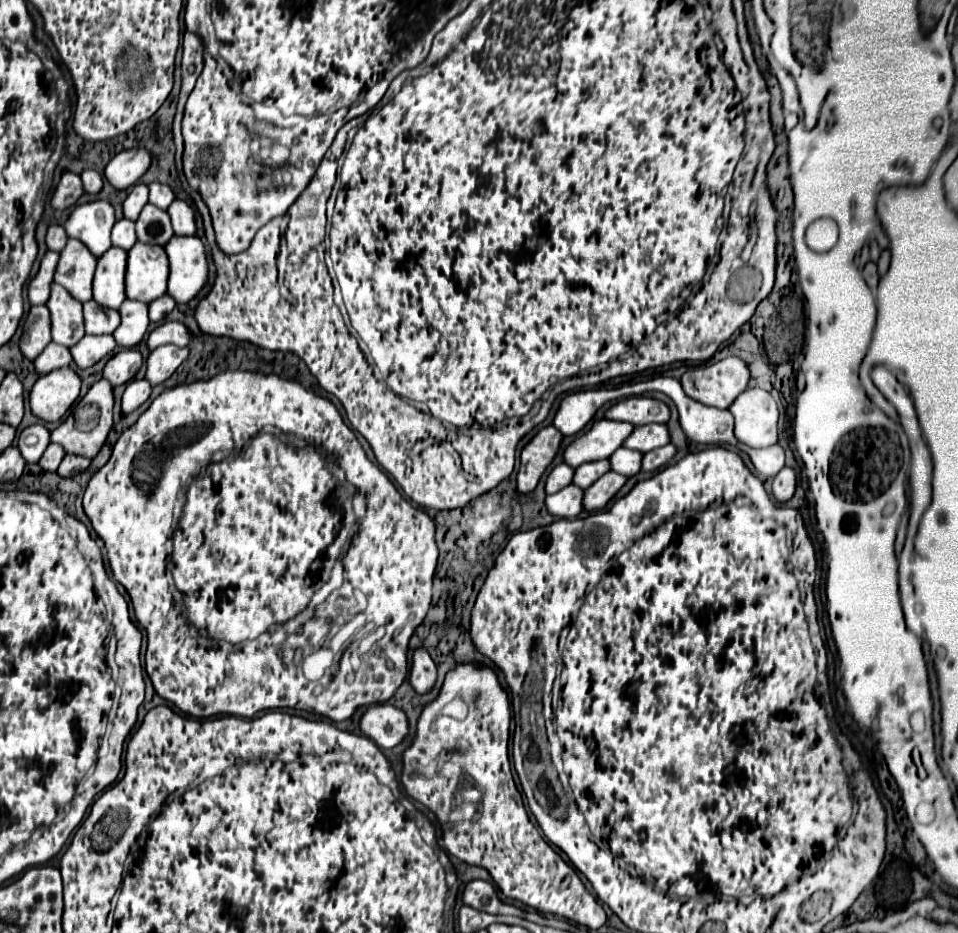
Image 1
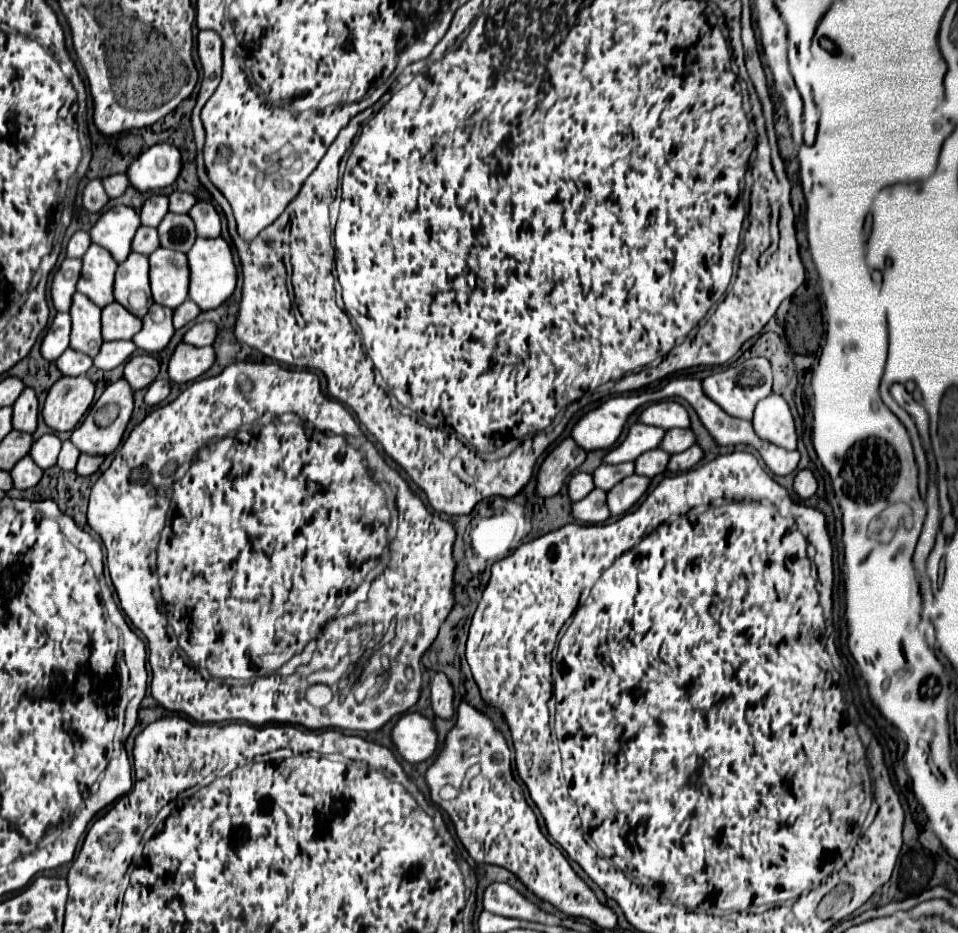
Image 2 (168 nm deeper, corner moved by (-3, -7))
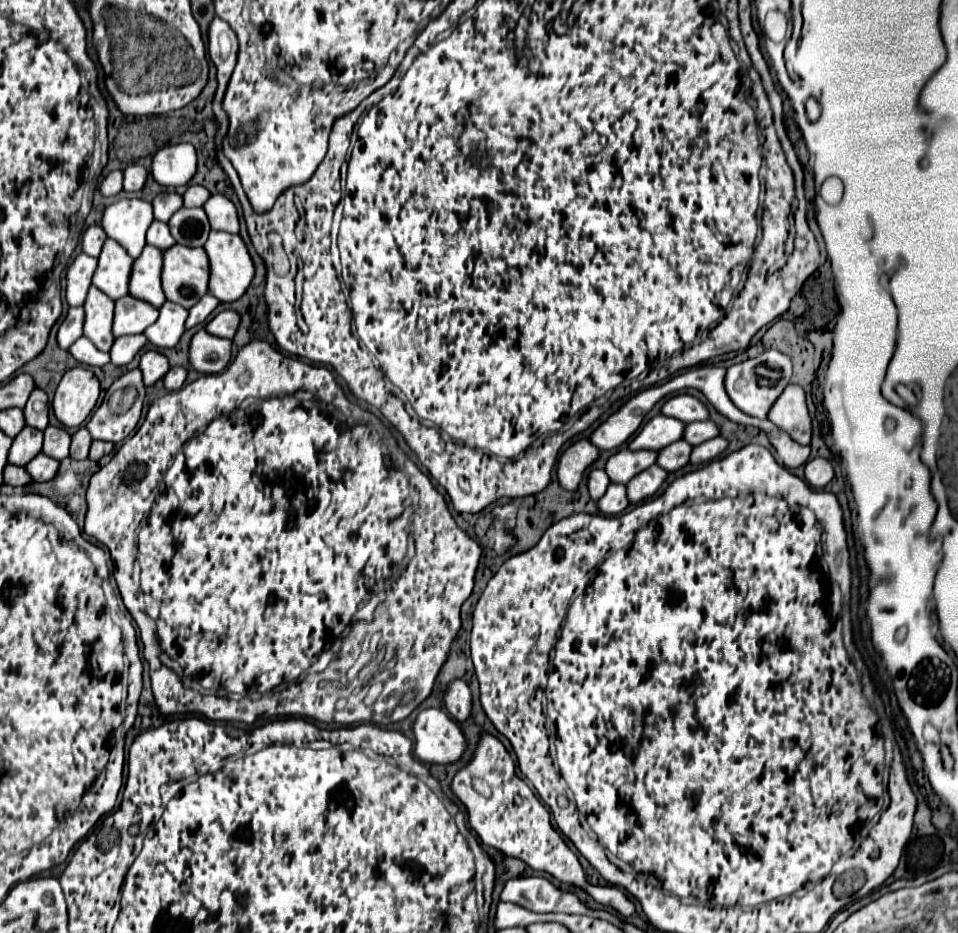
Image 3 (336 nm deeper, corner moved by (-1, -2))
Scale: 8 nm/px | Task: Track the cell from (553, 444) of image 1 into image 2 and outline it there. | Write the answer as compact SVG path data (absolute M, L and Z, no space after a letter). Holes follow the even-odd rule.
M572 438L562 440L542 462L538 470L538 496L556 496L568 482L572 472L586 460L586 450L580 448Z

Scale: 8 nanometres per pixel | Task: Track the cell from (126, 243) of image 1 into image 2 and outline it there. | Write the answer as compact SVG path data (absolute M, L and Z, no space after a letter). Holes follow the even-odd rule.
M142 226L136 232L134 242L132 242L132 250L140 252L140 254L146 254L146 256L150 256L150 252L154 252L158 246L160 246L158 230L156 228L148 228L148 226Z

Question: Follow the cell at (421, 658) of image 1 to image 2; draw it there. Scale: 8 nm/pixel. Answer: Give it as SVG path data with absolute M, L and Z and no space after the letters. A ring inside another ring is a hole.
M438 672L432 682L430 682L430 692L432 692L432 708L436 712L436 716L450 720L456 714L454 708L454 688L450 684L450 680L446 678L446 674Z

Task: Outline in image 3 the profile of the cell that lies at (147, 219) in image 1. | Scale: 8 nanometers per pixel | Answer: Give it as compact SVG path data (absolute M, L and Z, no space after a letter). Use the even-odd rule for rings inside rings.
M180 207L170 217L168 227L176 243L186 245L186 247L202 247L210 233L210 225L208 225L208 217L204 209Z

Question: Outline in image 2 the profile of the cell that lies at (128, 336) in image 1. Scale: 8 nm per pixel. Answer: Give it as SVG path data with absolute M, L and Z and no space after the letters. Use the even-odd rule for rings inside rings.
M154 304L148 312L148 316L144 316L144 328L132 338L140 350L150 352L150 354L158 354L162 352L168 342L174 336L174 326L172 326L172 312L170 308L162 308L160 304Z

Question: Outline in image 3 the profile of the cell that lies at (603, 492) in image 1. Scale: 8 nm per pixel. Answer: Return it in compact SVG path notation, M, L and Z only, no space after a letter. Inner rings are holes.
M658 465L648 467L646 471L638 473L634 479L630 479L630 483L626 483L626 491L628 491L626 497L630 499L632 505L644 501L646 497L652 497L660 489L660 485L664 483L666 475L668 473L664 469L660 469Z

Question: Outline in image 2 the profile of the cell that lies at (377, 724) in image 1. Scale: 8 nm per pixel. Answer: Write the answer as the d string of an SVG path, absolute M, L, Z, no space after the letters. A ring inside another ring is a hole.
M418 712L404 714L398 720L392 730L392 740L398 754L412 764L426 762L428 758L436 756L438 750L438 732L432 720Z

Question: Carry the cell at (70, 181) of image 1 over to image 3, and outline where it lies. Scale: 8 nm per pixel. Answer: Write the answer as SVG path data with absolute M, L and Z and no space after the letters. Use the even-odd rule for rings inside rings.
M112 171L108 173L102 183L100 183L100 193L102 197L114 197L116 193L122 191L122 171Z

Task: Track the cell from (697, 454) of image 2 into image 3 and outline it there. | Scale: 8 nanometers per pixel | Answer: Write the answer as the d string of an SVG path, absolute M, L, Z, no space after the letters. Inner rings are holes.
M714 437L714 439L710 439L710 441L704 441L704 443L696 445L696 447L692 447L690 463L700 465L700 463L706 463L706 461L712 461L712 459L718 457L724 449L726 449L726 439L724 439L724 437Z

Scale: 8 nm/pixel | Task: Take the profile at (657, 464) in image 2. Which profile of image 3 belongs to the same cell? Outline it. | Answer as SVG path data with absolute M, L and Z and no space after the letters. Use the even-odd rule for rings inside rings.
M686 441L670 443L670 447L664 447L658 451L656 465L666 469L666 471L676 471L688 463L690 451L692 451L692 445L688 445Z

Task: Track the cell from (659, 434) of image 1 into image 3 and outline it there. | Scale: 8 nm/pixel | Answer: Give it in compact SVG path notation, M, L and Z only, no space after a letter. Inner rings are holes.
M698 421L698 423L688 423L684 431L684 441L690 445L700 445L702 441L708 441L710 437L718 435L718 427L712 421Z

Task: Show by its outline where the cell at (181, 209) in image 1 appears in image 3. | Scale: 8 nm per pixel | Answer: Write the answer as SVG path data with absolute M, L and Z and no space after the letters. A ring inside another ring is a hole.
M212 195L204 203L204 211L210 219L210 227L214 231L226 231L226 233L238 233L238 215L232 201L228 201L224 195Z

